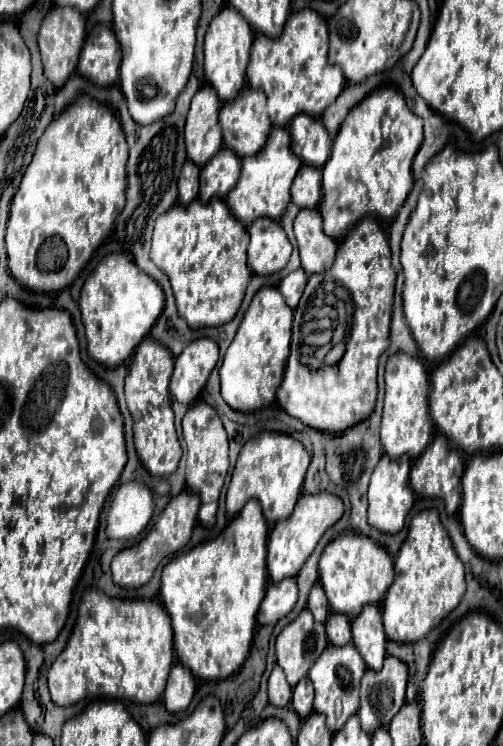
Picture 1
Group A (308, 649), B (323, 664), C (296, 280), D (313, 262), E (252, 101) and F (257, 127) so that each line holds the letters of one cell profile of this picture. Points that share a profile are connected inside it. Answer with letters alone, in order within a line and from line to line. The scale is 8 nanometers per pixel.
A
B
C
D
E F

